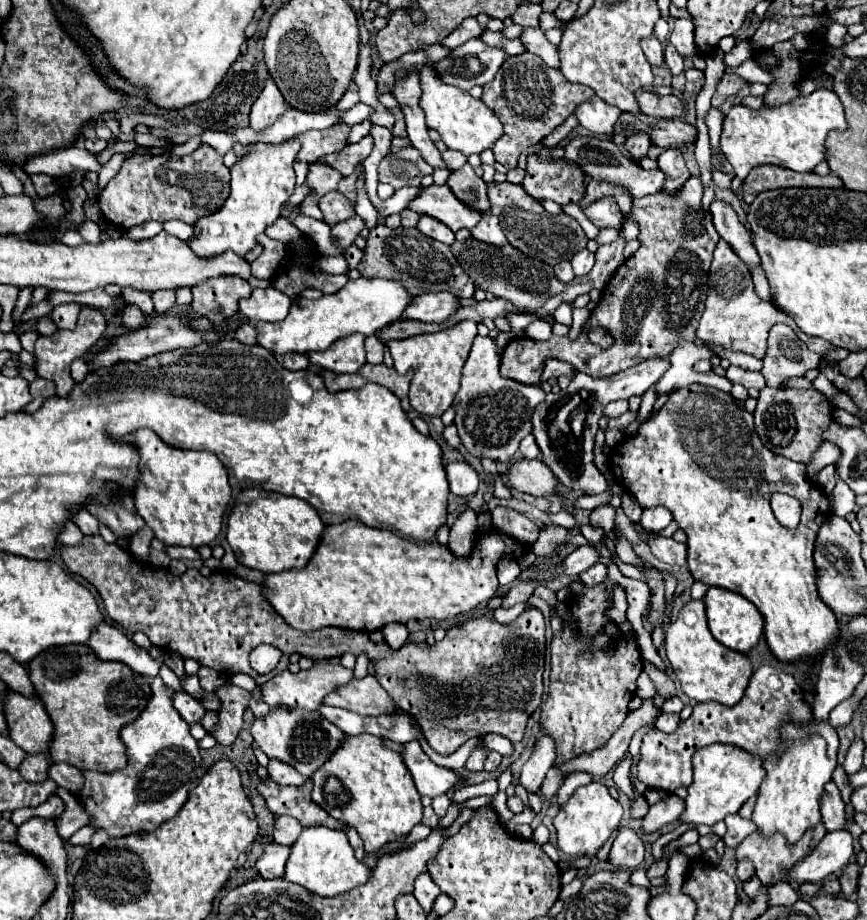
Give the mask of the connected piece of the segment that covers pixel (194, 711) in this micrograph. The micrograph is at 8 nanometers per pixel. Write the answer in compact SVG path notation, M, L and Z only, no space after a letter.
M173 692L171 698L173 698L173 706L175 706L175 710L179 712L179 716L181 716L185 722L189 722L189 724L199 722L201 716L205 714L205 708L201 706L201 702L195 700L195 698L193 698L191 694L187 694L187 692Z

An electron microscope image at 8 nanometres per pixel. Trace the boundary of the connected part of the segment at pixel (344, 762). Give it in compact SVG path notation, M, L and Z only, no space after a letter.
M371 734L345 736L345 742L331 758L311 776L311 800L333 818L353 826L365 842L365 852L373 854L391 840L405 838L423 818L421 796L415 788L411 772L403 764L403 756Z

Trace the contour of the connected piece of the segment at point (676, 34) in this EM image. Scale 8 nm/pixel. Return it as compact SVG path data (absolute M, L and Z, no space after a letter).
M679 18L673 22L673 30L669 36L669 42L677 48L681 56L697 56L699 52L695 50L695 32L693 32L693 22Z

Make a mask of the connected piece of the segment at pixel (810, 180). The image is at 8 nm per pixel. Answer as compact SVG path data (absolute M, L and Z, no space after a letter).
M761 164L761 166L755 166L751 170L751 174L745 178L741 190L743 190L745 204L751 204L755 200L755 196L765 192L765 190L791 188L791 186L797 186L797 188L807 188L807 186L841 188L843 182L835 174L827 174L827 176L817 176L815 172L803 172L801 174L801 172L787 170L783 166Z

